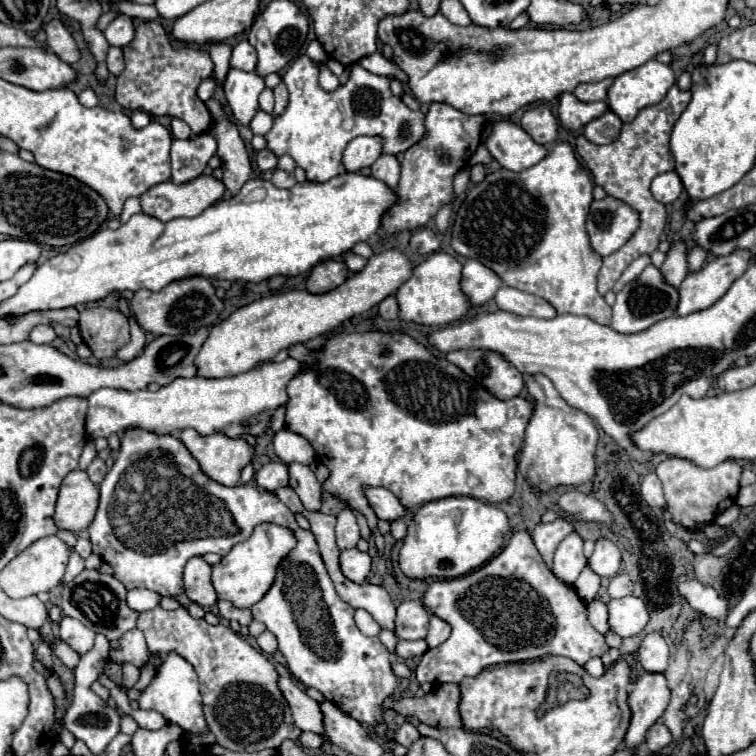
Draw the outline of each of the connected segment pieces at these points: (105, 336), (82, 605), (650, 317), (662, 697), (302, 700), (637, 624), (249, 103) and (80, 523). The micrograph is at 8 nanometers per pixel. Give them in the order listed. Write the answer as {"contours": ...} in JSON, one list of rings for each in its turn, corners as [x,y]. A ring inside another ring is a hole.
{"contours":[[[[91,306],[81,312],[79,330],[83,342],[97,360],[113,358],[129,342],[129,320],[125,314],[105,306]]],[[[83,570],[73,582],[63,586],[61,590],[61,610],[65,616],[75,618],[83,622],[87,628],[93,632],[101,632],[109,638],[111,648],[119,648],[119,638],[135,628],[137,622],[137,612],[131,612],[125,602],[127,590],[119,580],[115,580],[111,574],[99,574],[97,570]]],[[[649,264],[641,276],[637,280],[633,280],[631,284],[627,284],[619,294],[617,294],[617,300],[613,304],[613,320],[611,320],[611,328],[615,332],[621,332],[621,334],[635,334],[635,332],[643,332],[647,330],[649,326],[653,326],[655,322],[663,320],[663,318],[669,318],[675,314],[675,304],[679,300],[679,294],[675,288],[671,288],[659,268],[655,268],[653,264]]],[[[649,674],[637,678],[629,692],[629,708],[631,708],[631,722],[627,734],[623,738],[625,748],[635,750],[639,744],[645,742],[647,728],[657,722],[657,718],[665,712],[669,704],[669,688],[663,674]]],[[[279,676],[277,686],[293,712],[295,724],[301,730],[323,734],[323,716],[319,712],[319,704],[313,698],[309,698],[305,690],[299,684],[295,684],[291,678]]],[[[625,596],[625,598],[619,598],[619,600],[611,600],[607,604],[607,612],[609,612],[611,632],[619,634],[621,638],[639,634],[649,622],[647,604],[643,604],[643,600],[639,600],[635,596]]],[[[229,70],[227,80],[223,84],[227,104],[235,116],[235,120],[243,126],[249,126],[251,118],[259,112],[259,94],[265,88],[265,82],[255,72],[239,72]]],[[[73,470],[65,476],[57,506],[55,506],[55,524],[57,528],[65,528],[71,532],[81,532],[91,524],[97,512],[99,490],[91,484],[87,472]]]]}

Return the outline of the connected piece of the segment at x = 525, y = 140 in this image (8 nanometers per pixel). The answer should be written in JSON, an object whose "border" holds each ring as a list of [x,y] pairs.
{"border":[[[509,120],[495,122],[493,134],[485,140],[485,146],[493,158],[511,172],[521,172],[535,166],[549,152],[545,146],[531,140],[531,136],[527,136],[521,126]]]}

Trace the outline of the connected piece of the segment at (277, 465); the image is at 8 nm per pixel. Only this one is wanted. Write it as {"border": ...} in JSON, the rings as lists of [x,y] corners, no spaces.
{"border":[[[267,462],[255,476],[257,486],[267,490],[267,492],[275,492],[281,486],[289,484],[289,474],[287,474],[287,466],[281,462]]]}

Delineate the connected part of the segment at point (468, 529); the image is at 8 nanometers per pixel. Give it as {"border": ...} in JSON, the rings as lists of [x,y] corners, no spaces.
{"border":[[[471,496],[433,500],[423,504],[413,516],[399,552],[399,568],[409,578],[459,578],[493,558],[501,550],[507,532],[507,514],[495,504]]]}

